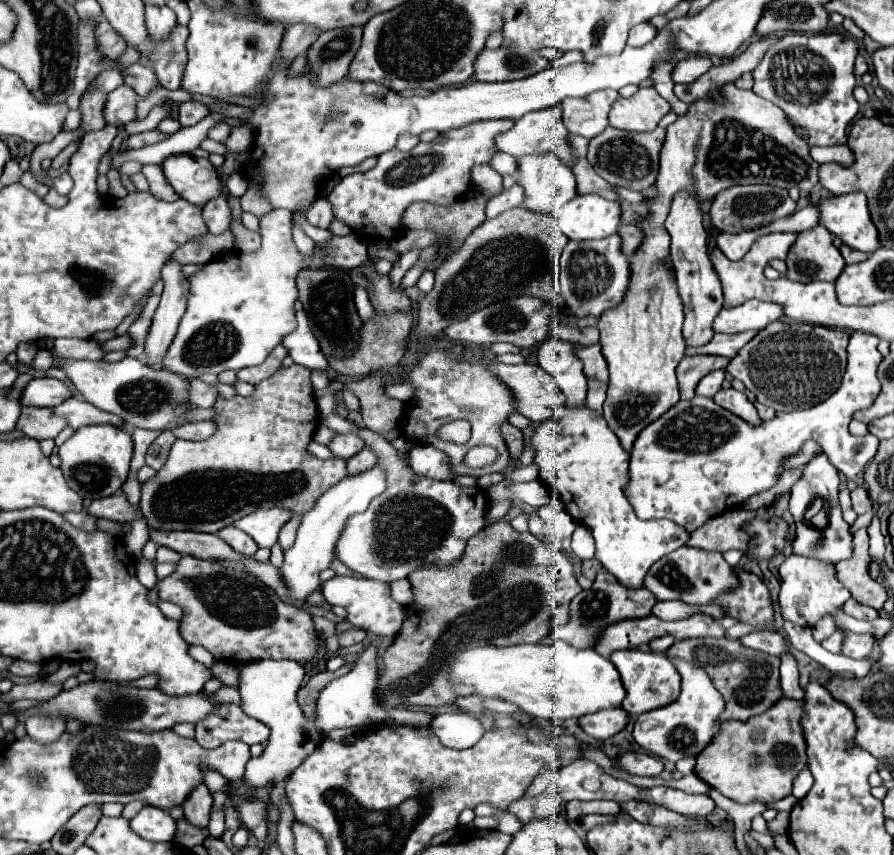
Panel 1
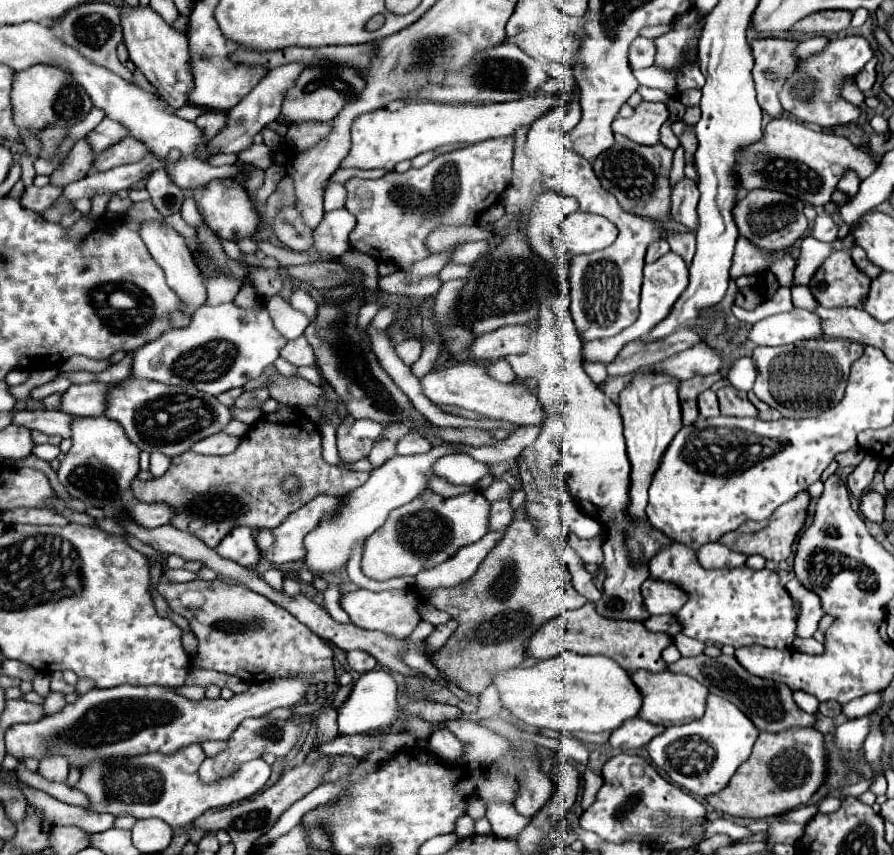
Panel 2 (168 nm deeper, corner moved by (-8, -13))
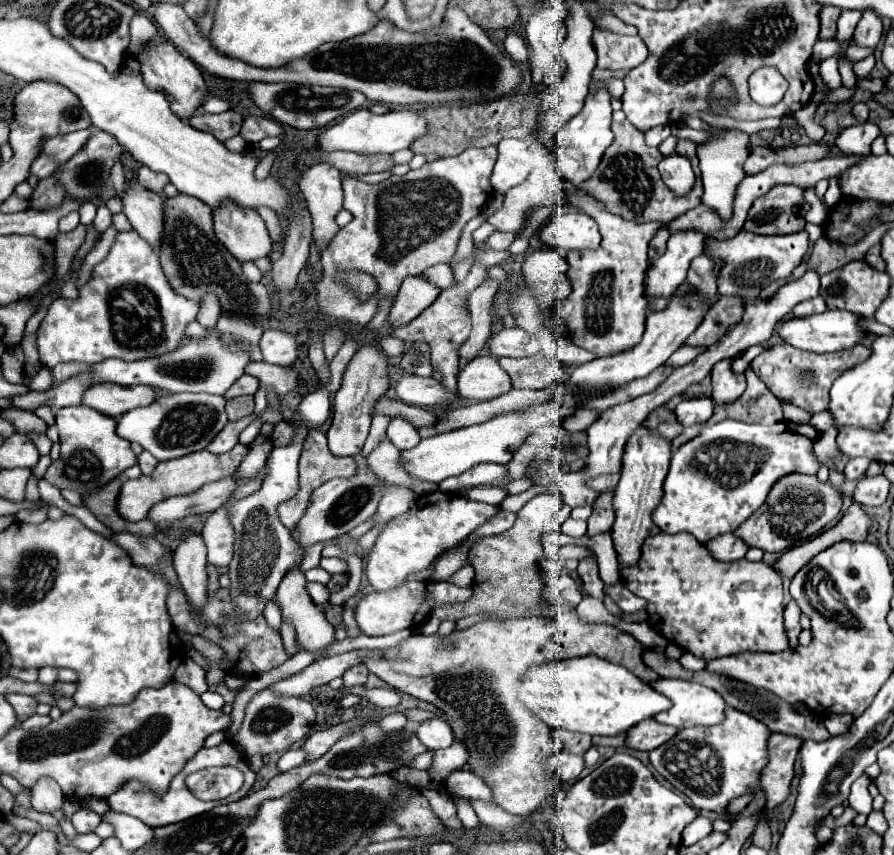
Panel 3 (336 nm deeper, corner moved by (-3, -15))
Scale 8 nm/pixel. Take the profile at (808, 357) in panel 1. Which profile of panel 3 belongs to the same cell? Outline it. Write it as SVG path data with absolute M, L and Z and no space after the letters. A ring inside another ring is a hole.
M780 343L780 345L770 347L762 355L758 355L750 365L754 373L770 387L770 391L778 399L788 399L790 403L806 409L808 413L820 413L828 409L828 403L830 403L828 391L834 379L838 379L846 369L868 359L870 353L872 351L864 345L844 349L844 351L834 351L834 353L812 353L812 351L800 351L792 345Z

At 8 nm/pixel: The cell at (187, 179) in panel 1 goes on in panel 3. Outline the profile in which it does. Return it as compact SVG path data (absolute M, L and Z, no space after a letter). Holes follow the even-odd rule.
M224 203L224 207L214 209L214 231L240 263L268 257L272 251L272 241L262 217L234 203Z

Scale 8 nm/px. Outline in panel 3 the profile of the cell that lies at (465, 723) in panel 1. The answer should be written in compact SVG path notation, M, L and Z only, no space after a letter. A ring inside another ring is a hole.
M432 717L432 719L426 719L418 725L416 729L416 735L418 739L432 751L436 749L446 749L452 745L454 737L452 737L452 729L450 725L440 719L440 717Z

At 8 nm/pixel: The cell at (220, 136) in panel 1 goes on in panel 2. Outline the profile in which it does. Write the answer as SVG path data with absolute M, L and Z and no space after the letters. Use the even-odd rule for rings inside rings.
M251 145L249 149L243 149L241 153L237 153L239 163L243 165L257 165L261 169L267 169L273 161L271 161L271 149L267 145Z

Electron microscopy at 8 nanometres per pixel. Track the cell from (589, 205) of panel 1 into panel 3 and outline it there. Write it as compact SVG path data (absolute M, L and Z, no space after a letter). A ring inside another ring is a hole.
M560 213L540 229L538 237L544 245L564 253L572 249L596 249L600 245L598 225L586 213Z

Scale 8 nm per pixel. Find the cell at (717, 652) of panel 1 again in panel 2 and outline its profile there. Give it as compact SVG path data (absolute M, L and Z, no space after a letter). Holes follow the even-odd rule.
M727 655L681 657L677 663L669 665L669 671L685 673L685 675L693 677L695 681L701 681L701 685L705 685L709 689L709 693L725 697L727 701L737 705L737 709L741 709L741 713L745 713L759 731L777 733L777 731L785 731L791 727L813 727L815 725L815 715L809 715L795 705L795 701L791 697L791 689L787 685L769 681L769 679L761 679L761 677L753 677L743 665L737 663L735 657L727 657Z

